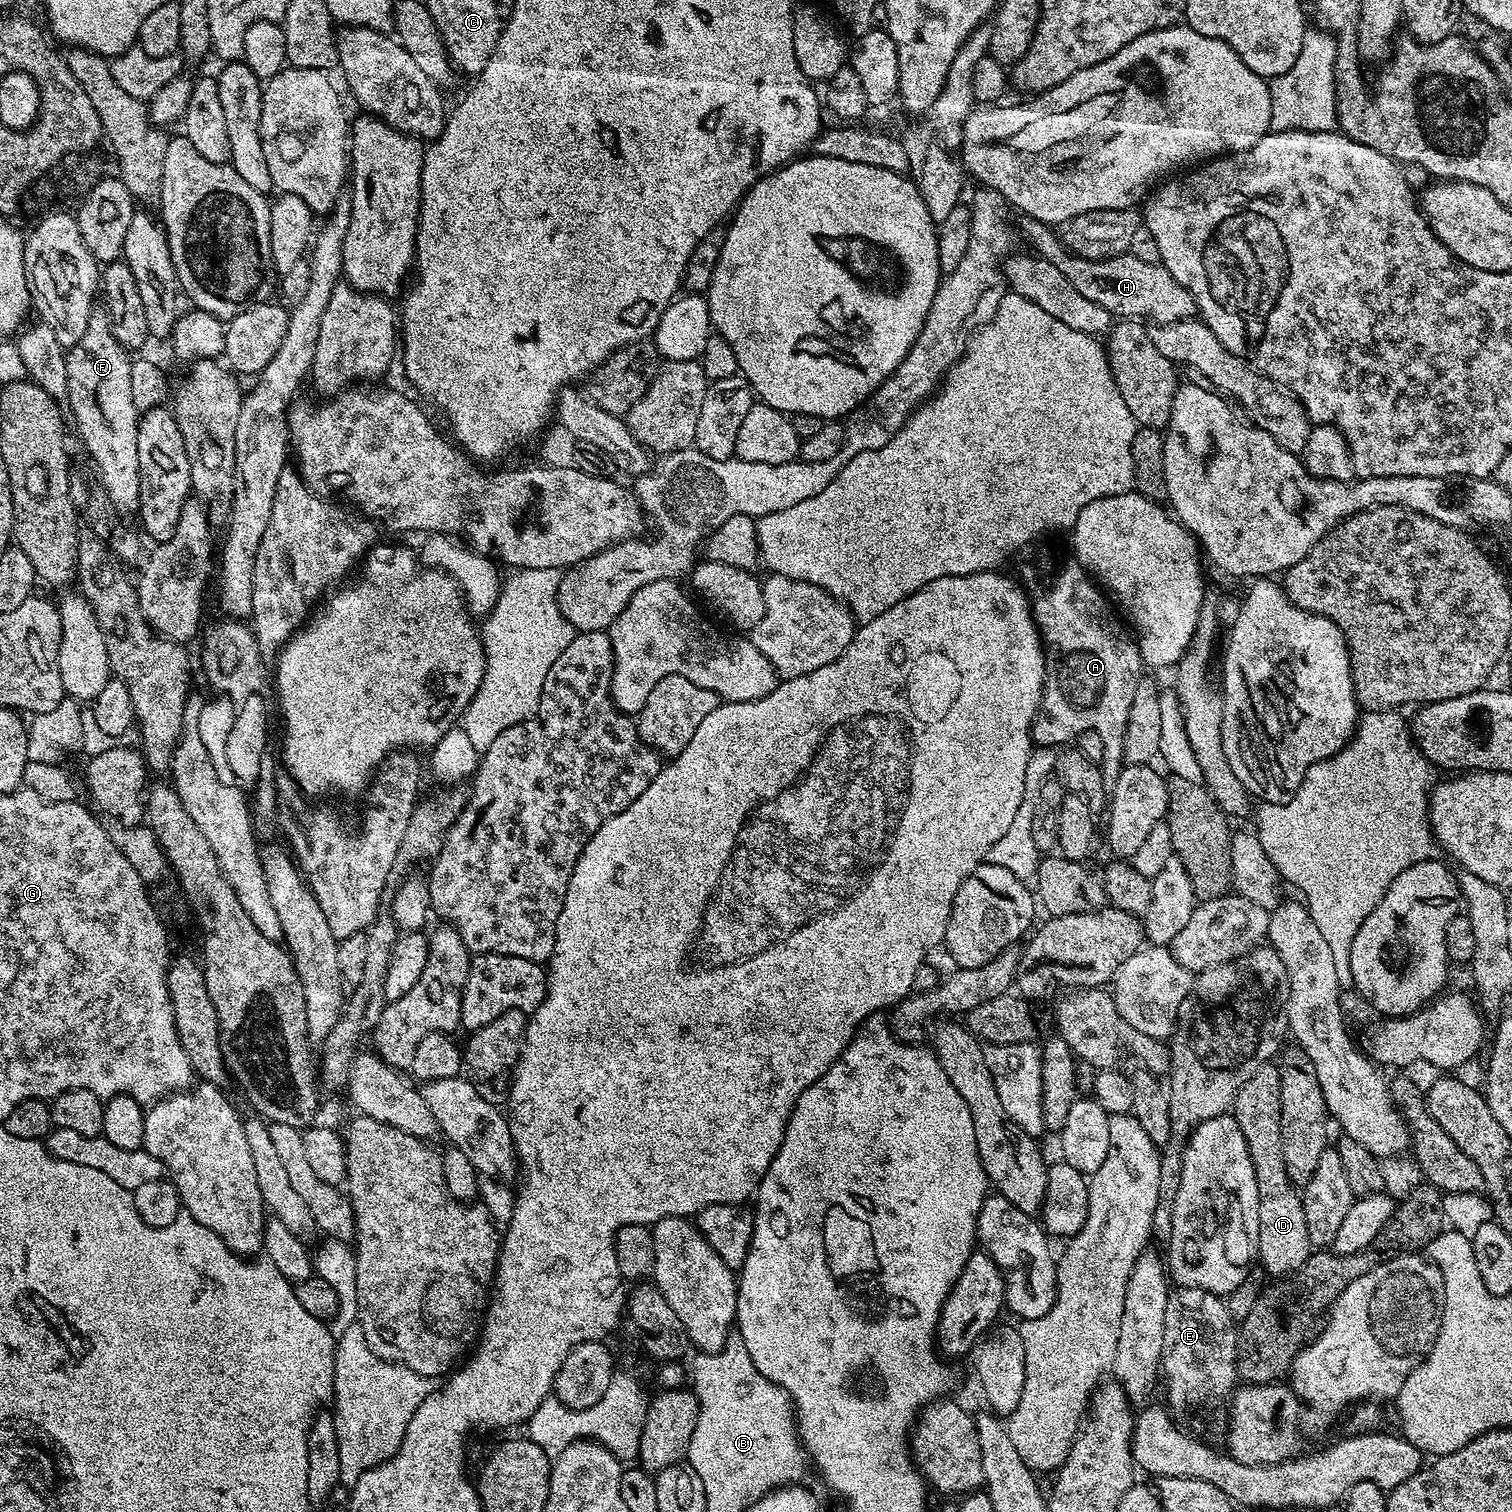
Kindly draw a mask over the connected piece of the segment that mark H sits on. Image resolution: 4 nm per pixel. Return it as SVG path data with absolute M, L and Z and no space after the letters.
M1024 216L1018 232L1024 235L1035 255L1048 260L1073 284L1085 298L1090 298L1098 306L1102 306L1114 318L1145 318L1149 316L1153 325L1169 324L1186 320L1197 315L1196 303L1188 289L1182 287L1161 263L1142 262L1142 258L1134 258L1130 254L1115 256L1109 260L1087 260L1077 256L1064 245L1057 229L1050 224L1043 224L1034 218Z

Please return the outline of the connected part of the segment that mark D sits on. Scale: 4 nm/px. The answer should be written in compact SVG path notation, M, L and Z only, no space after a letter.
M1272 1062L1256 1068L1254 1074L1242 1082L1230 1109L1236 1117L1238 1130L1246 1138L1250 1162L1254 1162L1254 1178L1258 1182L1258 1264L1267 1275L1276 1277L1298 1263L1306 1263L1314 1252L1310 1234L1306 1231L1304 1197L1286 1174L1282 1158L1282 1086L1279 1067Z

